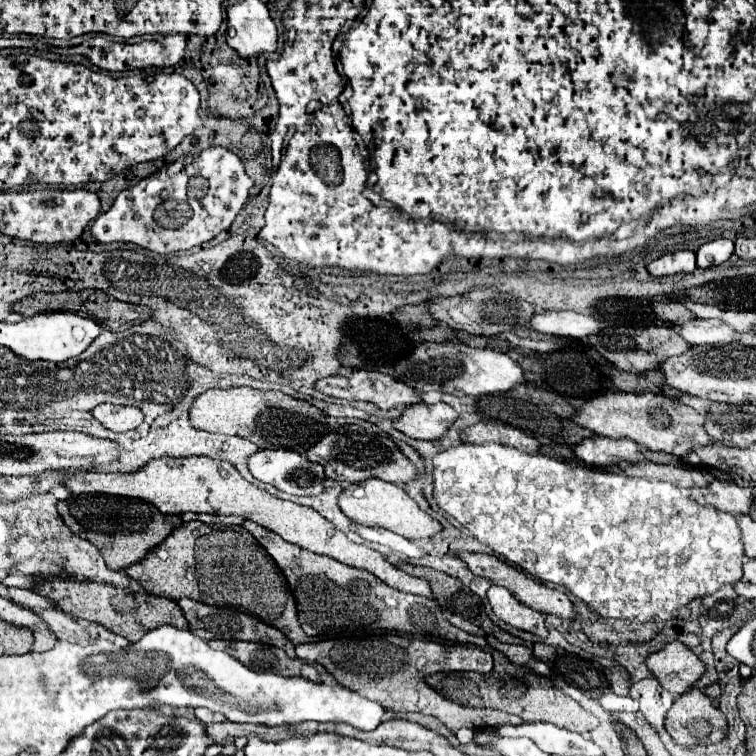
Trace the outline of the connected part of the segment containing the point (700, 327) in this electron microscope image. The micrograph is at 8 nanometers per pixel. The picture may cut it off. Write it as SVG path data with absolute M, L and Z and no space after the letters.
M690 320L678 326L678 334L692 346L696 344L724 344L732 342L734 328L724 324L722 320Z

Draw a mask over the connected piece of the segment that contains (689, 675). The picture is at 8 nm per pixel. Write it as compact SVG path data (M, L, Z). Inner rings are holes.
M678 640L650 654L646 658L646 666L656 676L660 686L674 696L692 688L706 670L698 656Z

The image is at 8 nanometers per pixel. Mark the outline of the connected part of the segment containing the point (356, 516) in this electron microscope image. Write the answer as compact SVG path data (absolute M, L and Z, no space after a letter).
M370 478L368 482L348 484L338 496L338 506L354 522L366 526L380 526L404 538L430 538L440 532L440 522L422 512L418 504L400 486L388 484L378 478Z

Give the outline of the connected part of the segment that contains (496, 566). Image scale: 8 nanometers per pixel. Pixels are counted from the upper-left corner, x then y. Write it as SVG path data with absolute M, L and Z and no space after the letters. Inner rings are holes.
M458 552L458 558L464 560L466 566L468 566L476 576L484 576L484 578L492 580L494 584L508 588L510 594L512 594L518 602L522 602L522 604L526 604L526 606L530 606L530 608L534 608L534 610L538 610L538 612L542 612L542 614L556 614L556 616L560 616L560 618L574 618L574 616L576 616L576 614L574 614L574 608L572 608L572 602L568 600L566 594L562 594L560 590L548 588L548 586L542 584L540 580L528 578L528 574L524 574L522 570L518 570L518 568L506 564L504 560L500 560L500 558L492 556L492 554Z

